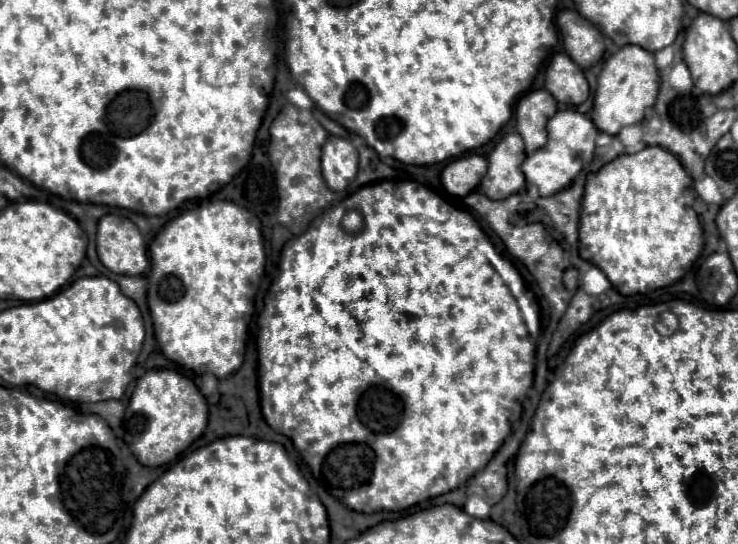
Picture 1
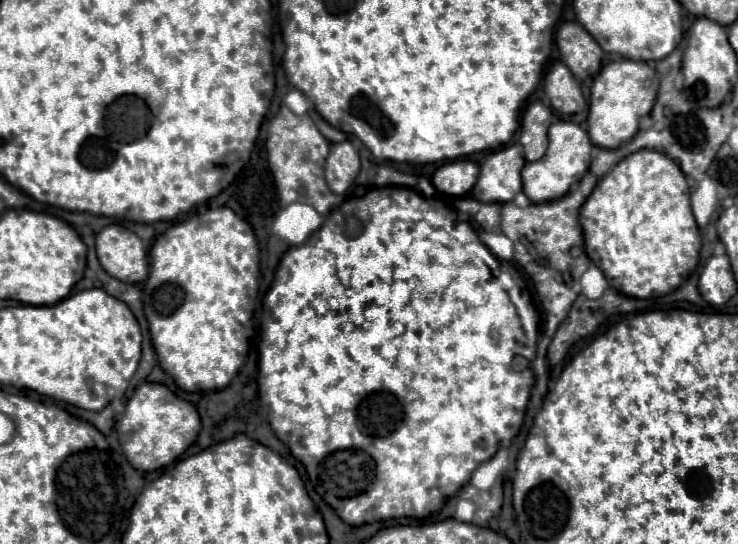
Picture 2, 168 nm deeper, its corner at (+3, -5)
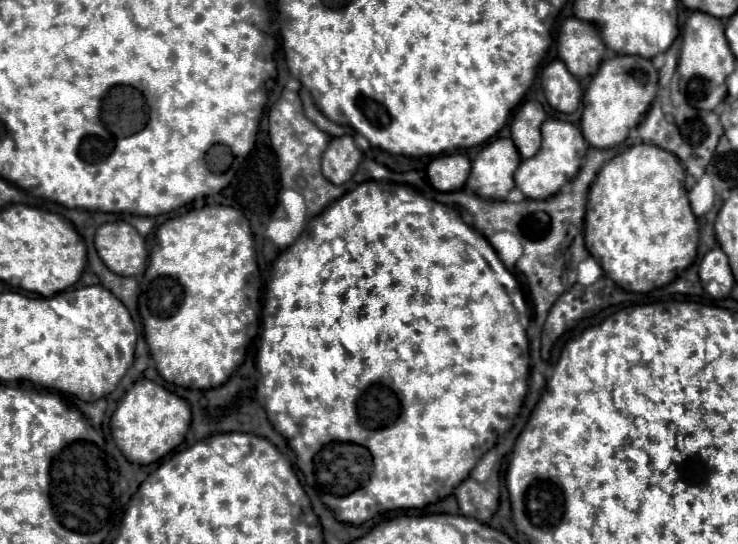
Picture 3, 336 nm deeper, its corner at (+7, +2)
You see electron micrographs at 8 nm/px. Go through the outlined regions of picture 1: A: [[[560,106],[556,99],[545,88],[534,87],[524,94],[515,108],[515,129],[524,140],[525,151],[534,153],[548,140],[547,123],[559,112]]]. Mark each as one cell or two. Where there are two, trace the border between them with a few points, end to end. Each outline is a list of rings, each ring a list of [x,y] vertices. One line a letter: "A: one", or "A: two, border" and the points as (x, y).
A: one

